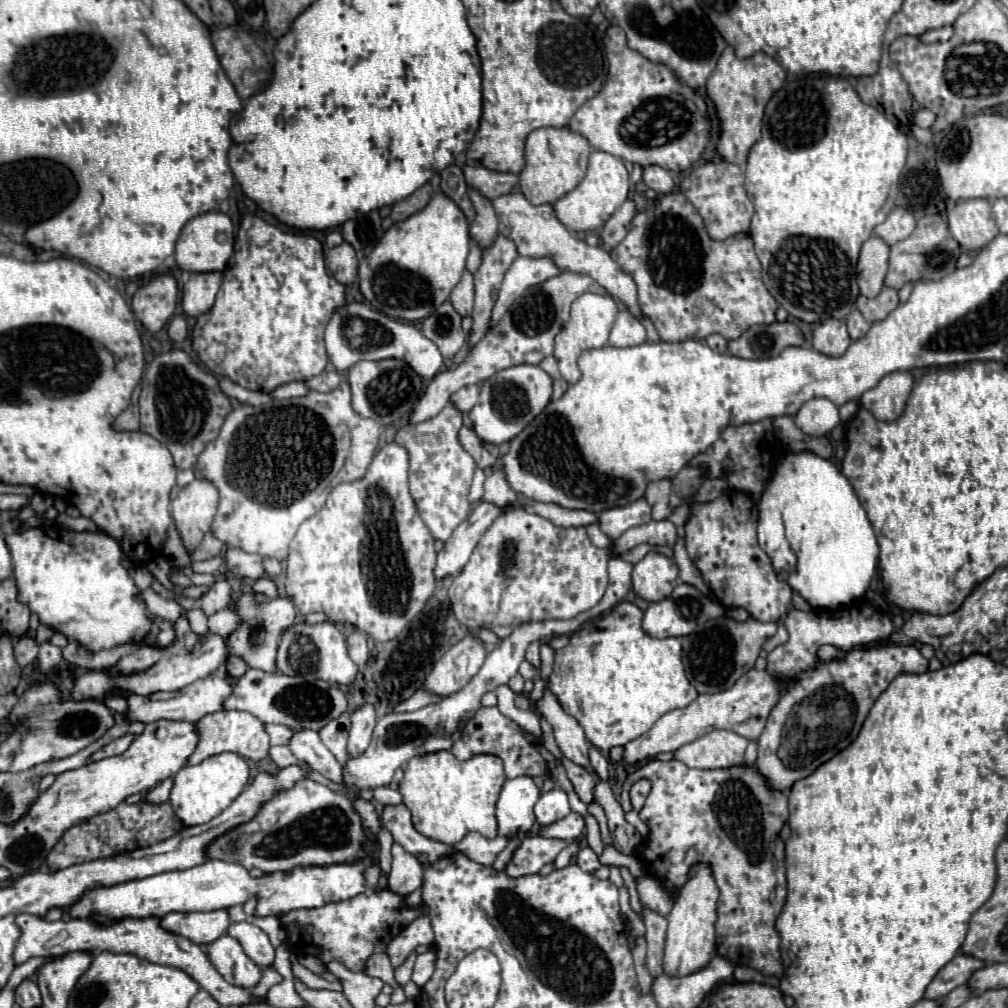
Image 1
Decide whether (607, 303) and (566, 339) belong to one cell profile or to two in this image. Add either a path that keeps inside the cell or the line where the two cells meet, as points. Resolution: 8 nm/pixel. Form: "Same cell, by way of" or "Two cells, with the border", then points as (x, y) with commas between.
Same cell, by way of (578, 309)

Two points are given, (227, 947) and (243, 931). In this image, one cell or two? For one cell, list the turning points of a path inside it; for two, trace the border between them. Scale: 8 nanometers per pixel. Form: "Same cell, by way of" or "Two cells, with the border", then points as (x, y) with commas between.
Two cells, with the border (226, 935), (238, 940), (245, 954), (259, 968), (262, 968), (262, 971)

